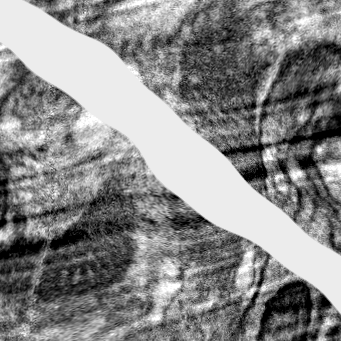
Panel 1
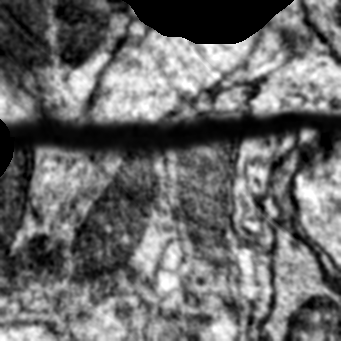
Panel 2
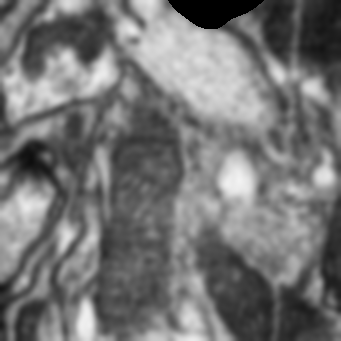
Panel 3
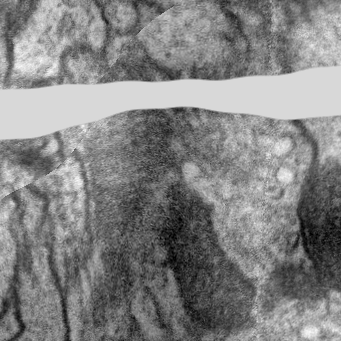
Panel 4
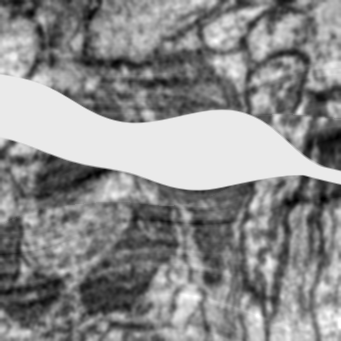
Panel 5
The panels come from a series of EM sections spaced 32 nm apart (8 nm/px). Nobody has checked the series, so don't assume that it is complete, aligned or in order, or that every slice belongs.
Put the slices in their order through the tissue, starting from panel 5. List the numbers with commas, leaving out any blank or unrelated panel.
5, 4, 2, 1, 3

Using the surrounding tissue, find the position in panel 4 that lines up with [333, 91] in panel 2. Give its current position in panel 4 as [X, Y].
[47, 25]

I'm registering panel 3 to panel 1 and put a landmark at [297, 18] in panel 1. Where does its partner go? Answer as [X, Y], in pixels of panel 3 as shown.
[100, 79]

